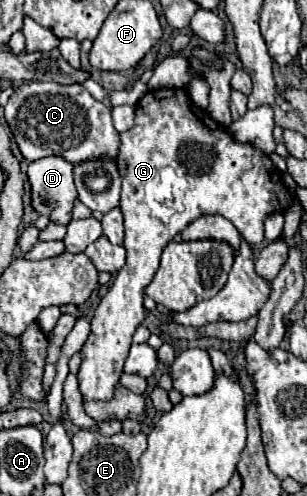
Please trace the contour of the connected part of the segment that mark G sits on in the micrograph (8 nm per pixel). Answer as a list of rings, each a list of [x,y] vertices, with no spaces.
[[[159,88],[149,90],[141,96],[135,106],[135,124],[119,136],[117,166],[123,180],[121,188],[121,210],[125,216],[125,250],[127,264],[119,270],[113,286],[107,290],[99,302],[95,316],[91,320],[91,334],[81,348],[81,368],[79,368],[79,390],[85,400],[109,400],[113,396],[115,384],[123,374],[123,364],[129,354],[129,346],[137,326],[145,318],[143,290],[153,280],[163,246],[173,240],[187,224],[191,224],[201,214],[221,214],[233,222],[233,226],[243,234],[249,244],[261,244],[265,216],[277,210],[287,210],[291,198],[281,184],[281,172],[271,164],[269,156],[251,144],[237,142],[229,130],[217,124],[205,110],[197,108],[185,88]]]

